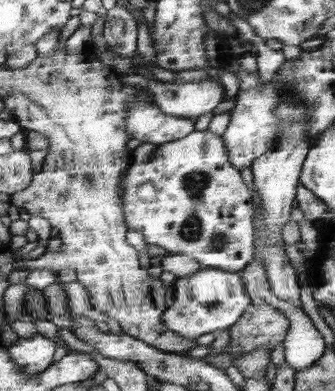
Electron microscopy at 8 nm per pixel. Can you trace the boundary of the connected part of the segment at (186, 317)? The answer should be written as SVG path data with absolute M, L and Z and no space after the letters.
M201 267L191 276L177 280L171 304L161 318L163 324L183 338L195 340L205 333L218 333L220 329L232 328L244 316L250 303L245 282L239 272Z

